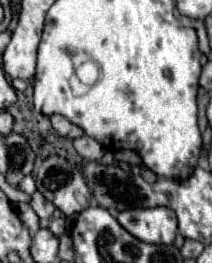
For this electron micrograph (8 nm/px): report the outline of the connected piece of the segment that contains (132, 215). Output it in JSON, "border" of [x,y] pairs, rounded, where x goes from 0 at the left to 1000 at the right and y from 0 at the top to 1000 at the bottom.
{"border":[[[618,795],[580,802],[552,840],[656,916],[807,932],[835,894],[835,825],[807,795]]]}

